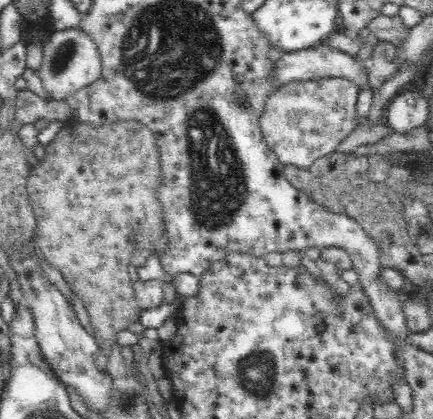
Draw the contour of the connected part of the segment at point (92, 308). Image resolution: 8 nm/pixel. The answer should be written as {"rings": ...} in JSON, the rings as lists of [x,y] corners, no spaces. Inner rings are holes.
{"rings":[[[70,117],[63,123],[61,131],[53,139],[50,139],[50,143],[45,147],[45,155],[33,166],[29,181],[27,182],[30,202],[37,220],[36,235],[34,236],[36,248],[42,256],[44,263],[60,270],[71,289],[82,299],[83,305],[90,316],[92,335],[94,335],[102,355],[107,358],[113,354],[116,347],[120,346],[120,335],[124,331],[128,331],[134,323],[140,322],[143,315],[143,307],[138,303],[134,282],[130,280],[130,273],[128,272],[134,255],[141,253],[144,256],[156,258],[161,264],[167,257],[171,238],[169,237],[168,228],[166,228],[166,211],[164,210],[161,197],[161,190],[164,185],[162,150],[160,150],[157,135],[154,134],[150,126],[134,118],[127,120],[104,120],[95,124],[79,120],[77,117]]]}

